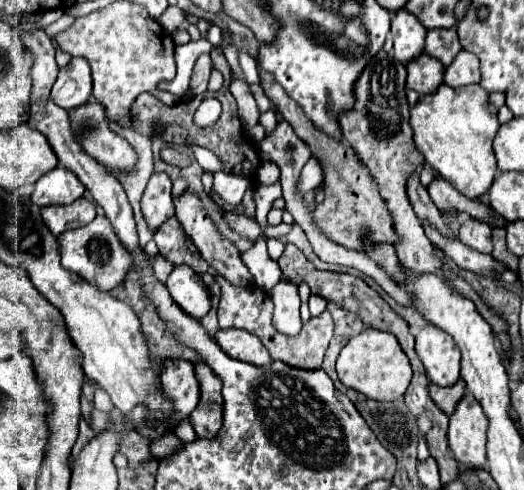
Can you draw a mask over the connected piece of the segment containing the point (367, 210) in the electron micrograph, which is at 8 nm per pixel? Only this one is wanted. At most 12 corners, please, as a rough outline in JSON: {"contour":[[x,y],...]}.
{"contour":[[261,72],[275,108],[323,168],[315,226],[361,250],[395,244],[383,198],[347,144],[329,140]]}

